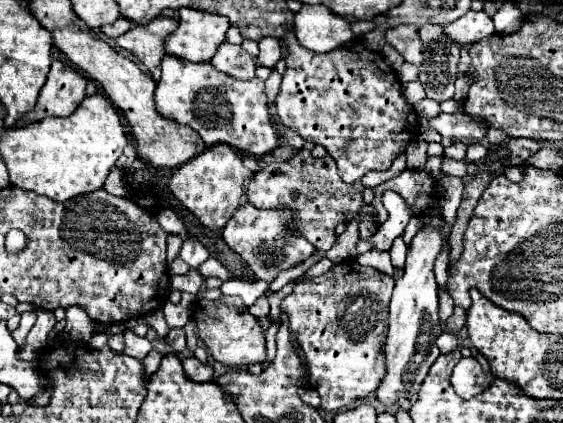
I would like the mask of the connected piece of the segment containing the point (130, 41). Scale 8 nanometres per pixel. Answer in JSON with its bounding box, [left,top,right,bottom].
[116,17,178,79]

